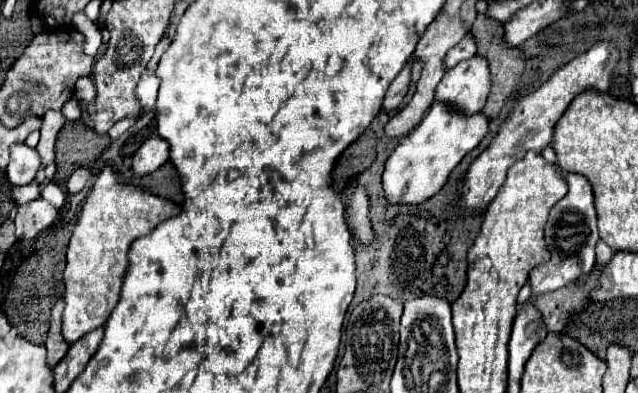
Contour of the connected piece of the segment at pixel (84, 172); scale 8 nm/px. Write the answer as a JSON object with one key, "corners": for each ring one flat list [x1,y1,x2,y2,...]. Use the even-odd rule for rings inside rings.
{"corners":[[76,168,76,170,72,172,72,176,68,178,68,184,66,184,68,194,80,192,80,190,84,188,84,184,86,184,88,178,90,178,90,170,88,170,88,168]]}

